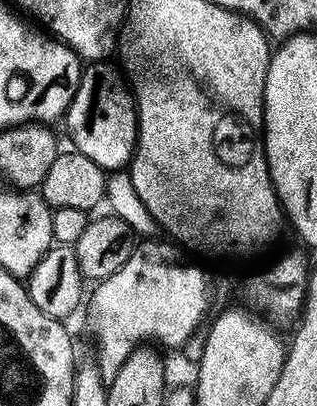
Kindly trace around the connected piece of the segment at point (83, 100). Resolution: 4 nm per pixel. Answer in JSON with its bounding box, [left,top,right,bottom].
[63,61,139,172]

